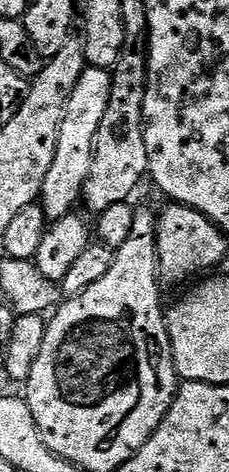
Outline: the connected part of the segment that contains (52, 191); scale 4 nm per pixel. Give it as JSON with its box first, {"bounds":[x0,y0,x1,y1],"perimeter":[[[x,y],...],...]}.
{"bounds":[39,67,112,223],"perimeter":[[[87,67],[70,96],[62,118],[61,131],[57,132],[57,153],[53,155],[53,164],[45,176],[45,184],[39,193],[48,223],[54,223],[69,216],[80,205],[83,189],[93,166],[95,141],[99,126],[111,98],[112,73],[105,69]]]}

